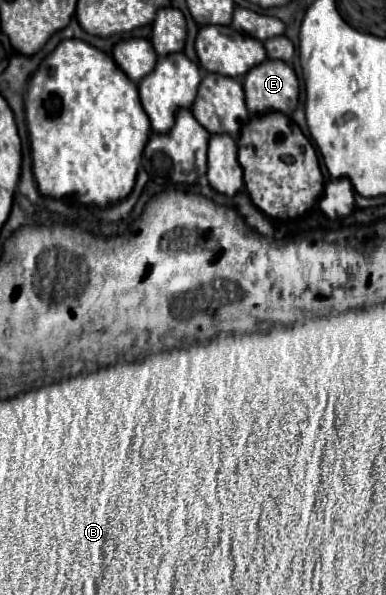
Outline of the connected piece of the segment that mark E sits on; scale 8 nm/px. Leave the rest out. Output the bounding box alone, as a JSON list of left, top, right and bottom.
[244,60,300,114]

